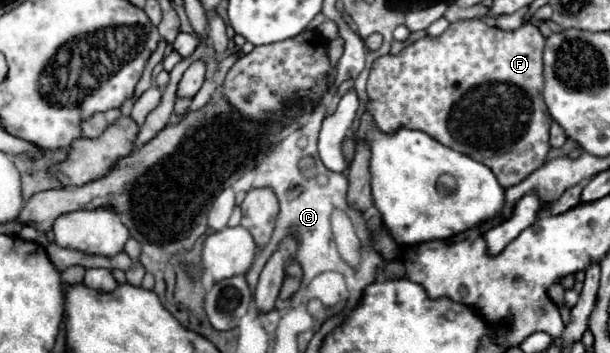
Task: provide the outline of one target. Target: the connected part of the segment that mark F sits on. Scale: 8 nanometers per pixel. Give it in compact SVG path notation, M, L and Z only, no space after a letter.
M480 18L456 20L436 38L426 34L400 54L380 56L370 70L366 108L380 130L394 132L402 126L422 130L440 144L486 164L496 174L500 186L510 188L542 166L550 150L548 130L552 118L546 114L546 104L540 96L544 84L542 50L544 36L534 24L522 24L518 30L506 32L488 26Z

